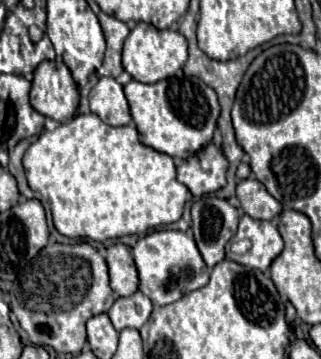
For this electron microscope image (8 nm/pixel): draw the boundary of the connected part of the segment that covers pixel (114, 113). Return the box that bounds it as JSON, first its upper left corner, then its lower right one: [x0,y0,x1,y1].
[90,77,132,127]

